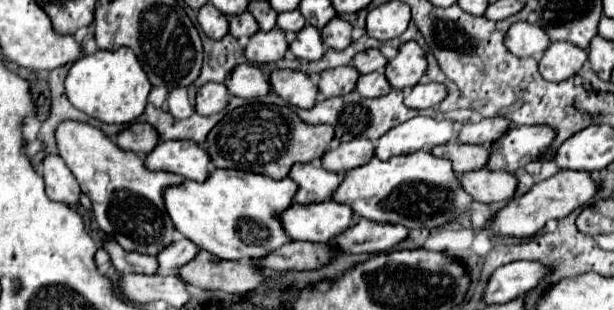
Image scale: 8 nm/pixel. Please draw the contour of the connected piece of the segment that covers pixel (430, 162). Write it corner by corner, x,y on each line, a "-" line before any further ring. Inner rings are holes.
429,151
399,155
387,161
373,157
363,167
355,167
341,175
345,175
345,179
341,181
341,187
333,191
333,201
351,207
357,217
405,225
407,229
439,227
457,217
457,209
473,203
473,199
459,187
451,163
447,159
433,157

